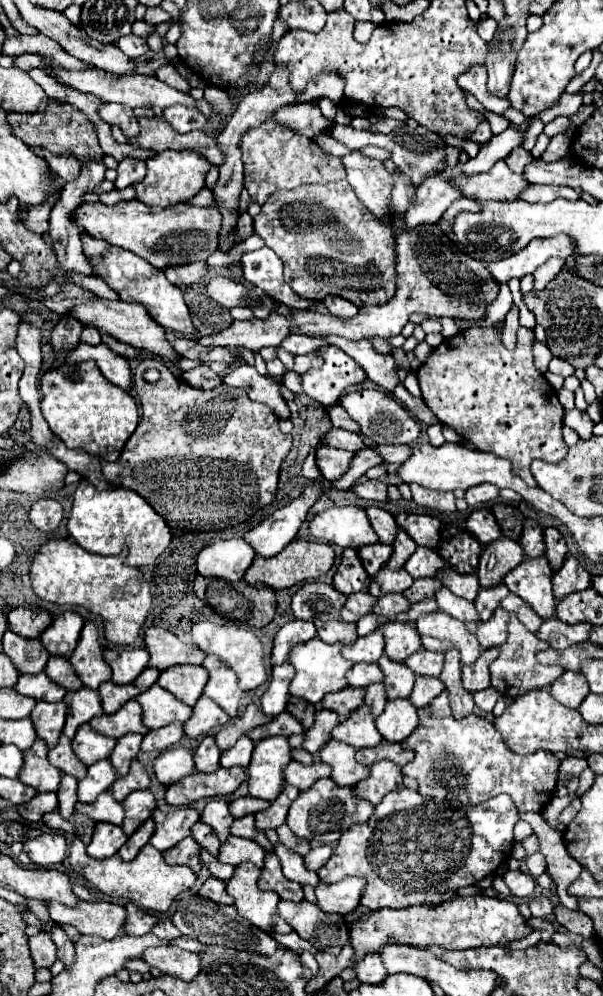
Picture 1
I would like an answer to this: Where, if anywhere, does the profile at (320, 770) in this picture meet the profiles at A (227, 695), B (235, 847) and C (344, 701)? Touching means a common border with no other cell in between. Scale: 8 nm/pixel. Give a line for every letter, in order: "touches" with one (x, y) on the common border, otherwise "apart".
A: apart
B: apart
C: apart

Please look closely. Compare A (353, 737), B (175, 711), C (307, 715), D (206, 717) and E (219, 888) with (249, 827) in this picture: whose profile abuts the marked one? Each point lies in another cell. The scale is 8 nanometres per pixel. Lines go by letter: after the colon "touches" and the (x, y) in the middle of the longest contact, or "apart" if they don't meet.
A: apart
B: apart
C: apart
D: apart
E: apart

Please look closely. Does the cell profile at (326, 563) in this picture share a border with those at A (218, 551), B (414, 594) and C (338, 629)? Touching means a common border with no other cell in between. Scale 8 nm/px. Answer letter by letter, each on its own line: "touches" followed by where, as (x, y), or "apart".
A: touches (251, 563)
B: apart
C: apart

